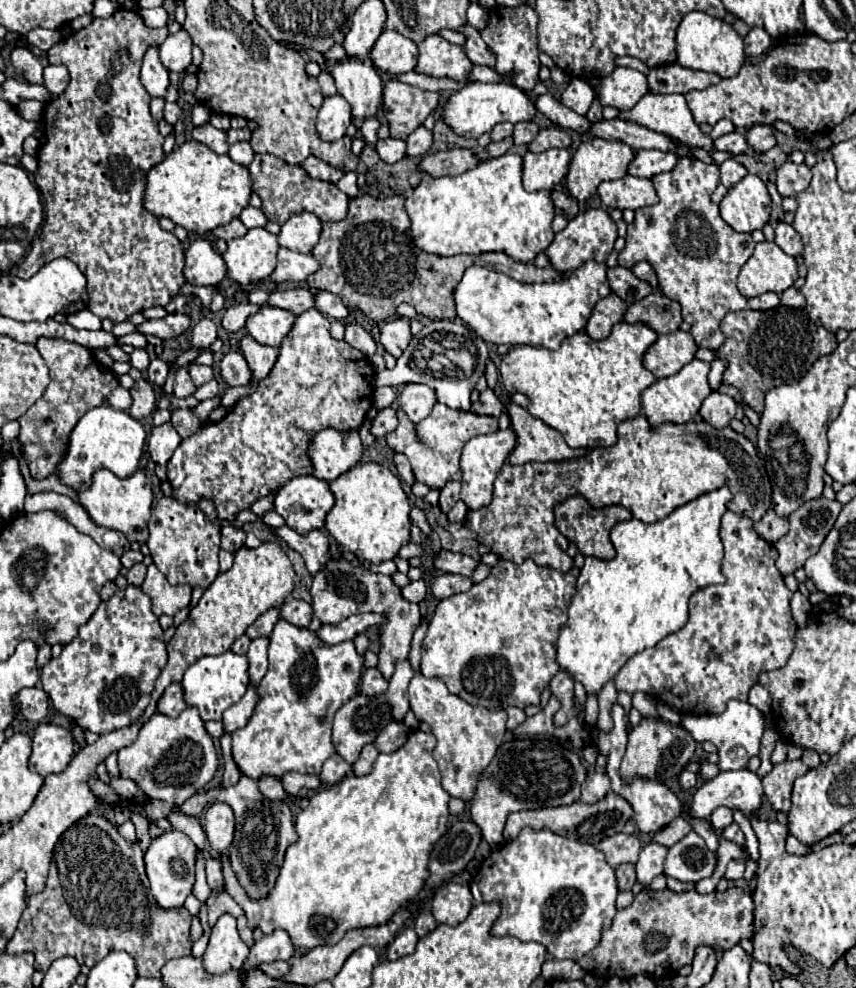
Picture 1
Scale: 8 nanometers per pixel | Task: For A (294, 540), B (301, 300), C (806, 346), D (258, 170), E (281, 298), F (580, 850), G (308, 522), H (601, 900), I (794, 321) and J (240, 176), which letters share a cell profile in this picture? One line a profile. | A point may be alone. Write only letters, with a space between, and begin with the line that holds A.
A
B E
C I
D
F H
G
J

